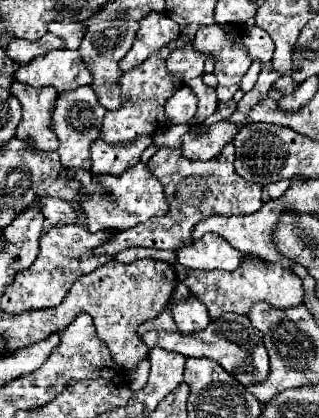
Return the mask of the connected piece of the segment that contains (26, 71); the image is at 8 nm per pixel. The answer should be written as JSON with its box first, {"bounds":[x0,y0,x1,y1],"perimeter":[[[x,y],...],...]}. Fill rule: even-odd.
{"bounds":[16,50,92,92],"perimeter":[[[52,50],[40,58],[34,58],[32,62],[20,66],[16,70],[16,80],[30,86],[54,86],[58,92],[76,90],[80,86],[86,86],[92,82],[92,74],[88,74],[88,68],[82,62],[82,56],[78,50]]]}

